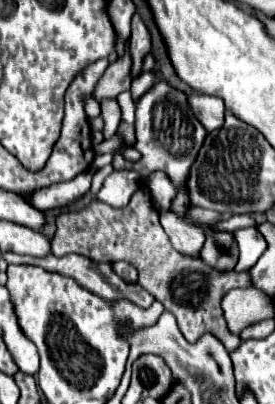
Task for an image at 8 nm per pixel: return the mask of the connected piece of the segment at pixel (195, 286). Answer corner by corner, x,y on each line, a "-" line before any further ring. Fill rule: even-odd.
140,186
130,204
124,208
110,208
106,204
92,202
82,212
60,214
56,226
58,230
52,238
54,256
74,252
96,262
124,260
138,270
138,284
142,284
142,288
146,288
158,302
164,304
166,310
176,316
178,328
188,342
196,342
202,334
214,334
228,352
238,348
240,338
226,330
220,300
232,288
250,286
248,272
216,272
200,258
190,258
174,250
158,222
158,212
150,202
150,192
146,186

